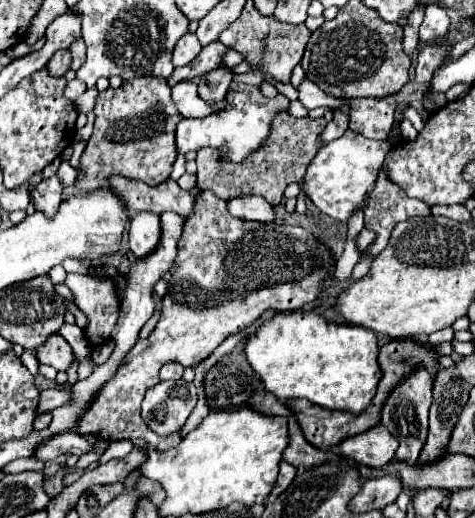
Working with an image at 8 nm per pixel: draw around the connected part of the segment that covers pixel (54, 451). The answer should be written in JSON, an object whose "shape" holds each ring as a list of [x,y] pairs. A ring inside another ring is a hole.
{"shape":[[[62,432],[60,436],[52,436],[52,440],[48,440],[48,444],[40,444],[40,452],[36,452],[36,456],[32,456],[32,458],[48,462],[48,460],[56,460],[60,454],[66,454],[66,452],[82,456],[90,448],[92,448],[92,444],[88,444],[80,434]]]}

